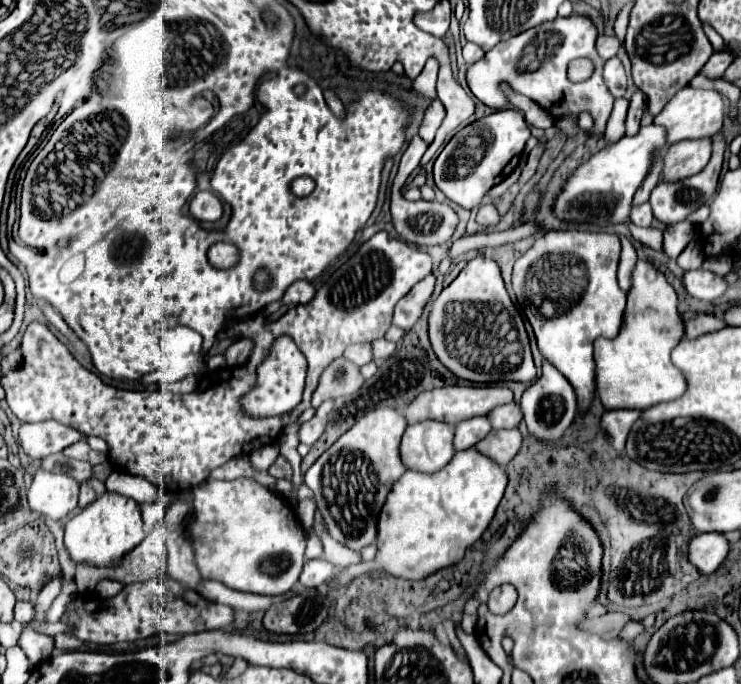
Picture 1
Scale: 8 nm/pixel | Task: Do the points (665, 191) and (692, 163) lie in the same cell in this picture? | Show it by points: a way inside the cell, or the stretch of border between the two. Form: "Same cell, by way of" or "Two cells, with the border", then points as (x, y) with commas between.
Two cells, with the border (664, 180), (675, 182), (700, 173), (710, 161), (712, 138)

